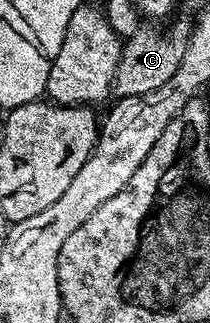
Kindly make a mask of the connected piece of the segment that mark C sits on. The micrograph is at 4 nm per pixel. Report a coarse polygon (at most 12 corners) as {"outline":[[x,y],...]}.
{"outline":[[191,19],[125,39],[115,99],[156,92],[184,60]]}

